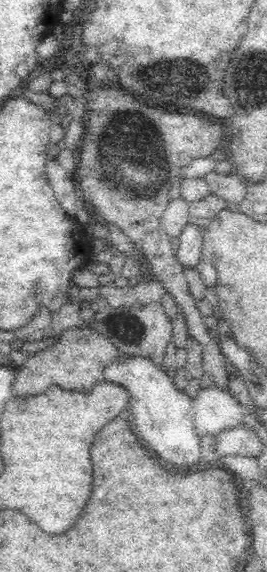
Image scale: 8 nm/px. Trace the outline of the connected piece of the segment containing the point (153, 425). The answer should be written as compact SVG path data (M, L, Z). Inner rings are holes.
M117 351L114 360L102 368L101 380L123 385L130 392L129 410L135 418L137 432L150 445L148 448L157 450L157 454L171 464L196 466L199 441L194 429L191 398L172 383L171 372L161 370L160 362L149 356Z

